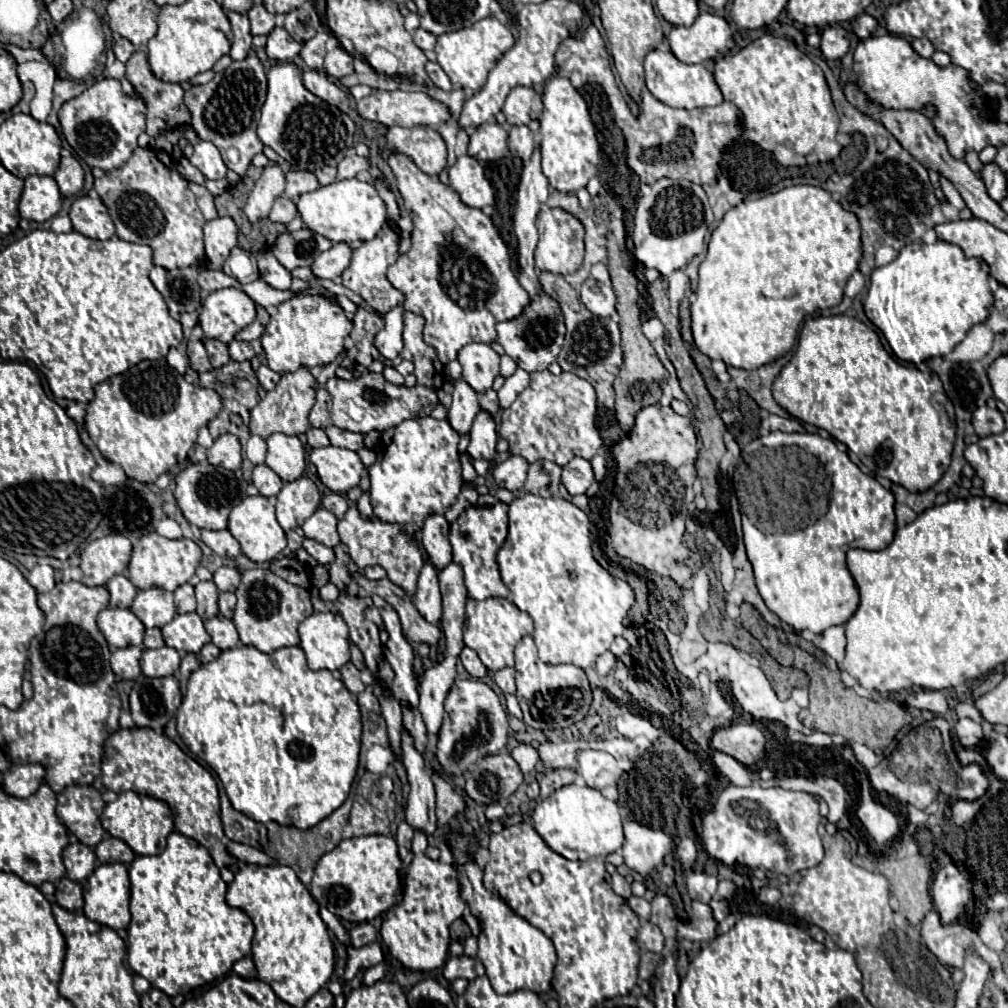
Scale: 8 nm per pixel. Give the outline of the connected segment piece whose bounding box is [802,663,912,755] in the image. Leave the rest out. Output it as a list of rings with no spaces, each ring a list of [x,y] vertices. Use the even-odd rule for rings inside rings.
[[[824,663],[816,667],[818,671],[810,673],[810,705],[808,705],[808,717],[802,721],[804,727],[816,729],[822,733],[838,733],[844,735],[852,743],[862,743],[870,747],[874,753],[882,755],[884,749],[894,741],[896,733],[912,721],[910,713],[896,701],[882,701],[876,703],[872,699],[860,697],[856,691],[848,689],[838,673],[830,671]]]

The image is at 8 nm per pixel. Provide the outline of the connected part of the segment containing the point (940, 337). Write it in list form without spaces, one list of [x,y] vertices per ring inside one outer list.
[[[936,241],[934,245],[914,243],[902,247],[892,263],[872,271],[864,313],[884,333],[898,359],[918,365],[930,357],[948,355],[966,337],[970,327],[986,321],[992,301],[992,291],[988,287],[988,265],[982,259],[966,259],[956,245],[946,241]]]

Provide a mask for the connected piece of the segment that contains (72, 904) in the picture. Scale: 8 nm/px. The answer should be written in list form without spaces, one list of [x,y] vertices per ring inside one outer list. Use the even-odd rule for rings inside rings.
[[[62,877],[56,885],[56,903],[66,911],[82,911],[82,889],[78,883],[70,881],[68,877]]]

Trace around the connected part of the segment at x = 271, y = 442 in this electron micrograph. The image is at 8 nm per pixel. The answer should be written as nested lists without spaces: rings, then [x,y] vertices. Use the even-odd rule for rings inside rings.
[[[274,433],[266,439],[266,465],[284,481],[300,479],[306,469],[306,449],[298,437]]]

